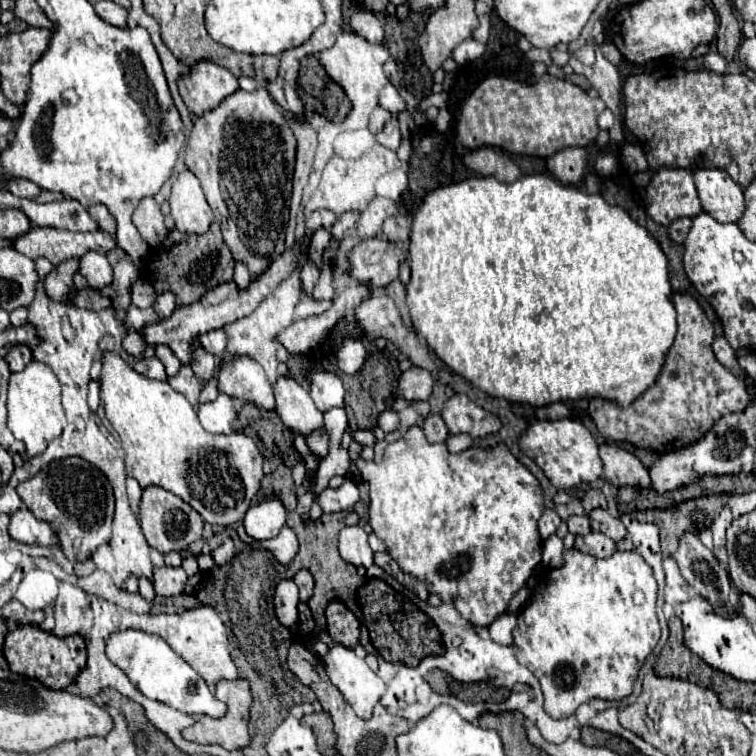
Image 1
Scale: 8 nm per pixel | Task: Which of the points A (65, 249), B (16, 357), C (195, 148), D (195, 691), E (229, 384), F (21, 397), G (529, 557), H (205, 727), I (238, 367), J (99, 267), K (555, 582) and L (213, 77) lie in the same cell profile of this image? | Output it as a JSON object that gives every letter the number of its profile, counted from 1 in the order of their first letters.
{"A":1,"B":2,"C":3,"D":4,"E":5,"F":6,"G":7,"H":8,"I":5,"J":9,"K":10,"L":11}

